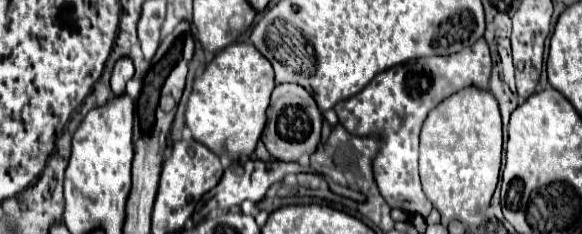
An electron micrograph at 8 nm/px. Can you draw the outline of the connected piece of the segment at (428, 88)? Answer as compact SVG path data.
M481 38L467 50L461 50L451 56L431 56L417 58L405 64L393 66L377 74L365 90L339 102L335 112L339 122L347 132L355 136L379 136L379 154L373 158L373 178L385 202L391 208L401 208L407 214L421 214L423 218L431 212L431 202L421 190L417 154L419 154L419 130L427 114L453 92L477 84L487 88L491 78L491 54L487 42Z

